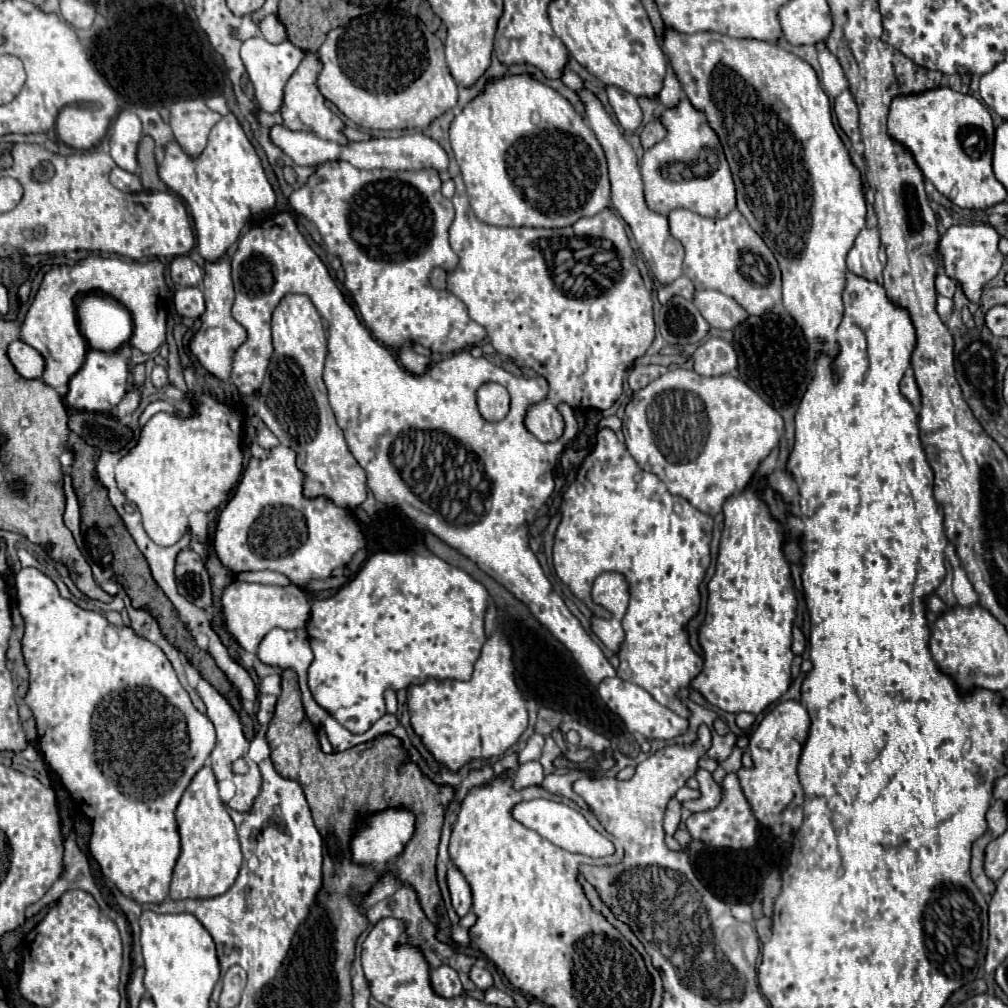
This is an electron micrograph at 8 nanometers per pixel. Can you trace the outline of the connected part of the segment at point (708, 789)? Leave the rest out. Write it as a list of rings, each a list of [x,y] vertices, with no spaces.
[[[704,769],[696,771],[696,779],[700,783],[700,797],[694,799],[694,801],[684,802],[682,806],[688,807],[692,813],[714,809],[722,801],[722,789],[720,789],[720,785]]]

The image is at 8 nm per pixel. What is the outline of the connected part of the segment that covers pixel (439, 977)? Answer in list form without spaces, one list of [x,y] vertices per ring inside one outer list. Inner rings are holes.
[[[448,965],[432,969],[430,981],[432,981],[434,991],[438,991],[438,995],[454,997],[454,995],[462,995],[462,991],[464,991],[462,983],[458,979],[458,973],[452,967],[448,967]]]

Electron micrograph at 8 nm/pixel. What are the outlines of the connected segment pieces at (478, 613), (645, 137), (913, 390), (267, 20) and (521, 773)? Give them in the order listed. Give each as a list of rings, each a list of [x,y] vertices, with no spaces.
[[[374,553],[356,579],[344,585],[334,597],[314,601],[306,625],[314,661],[308,671],[308,687],[320,707],[330,711],[346,729],[366,731],[384,713],[384,691],[424,683],[430,677],[466,681],[480,655],[484,635],[484,613],[488,591],[466,571],[442,561],[436,555],[420,557],[408,553]]]
[[[652,121],[652,123],[648,123],[648,125],[642,127],[642,131],[640,131],[640,143],[642,143],[644,149],[650,149],[650,147],[654,147],[658,141],[662,141],[664,135],[666,135],[664,127],[662,127],[658,121]]]
[[[912,369],[906,371],[906,375],[904,375],[902,383],[900,383],[900,391],[902,391],[902,395],[912,403],[914,411],[918,413],[918,411],[920,411],[920,389],[918,389],[918,383],[916,383],[916,379],[914,379],[914,371],[912,371]]]
[[[268,15],[268,17],[264,17],[262,21],[260,21],[260,31],[262,31],[262,35],[270,41],[270,43],[280,43],[280,41],[284,41],[286,37],[286,29],[282,27],[282,23],[278,21],[278,17],[276,15]]]
[[[528,761],[518,767],[516,777],[514,777],[514,787],[524,789],[530,785],[542,785],[542,779],[544,779],[542,765],[538,761]]]

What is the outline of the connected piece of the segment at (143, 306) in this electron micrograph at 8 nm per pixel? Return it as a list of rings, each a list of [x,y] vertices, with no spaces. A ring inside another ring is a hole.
[[[90,255],[76,267],[50,269],[40,283],[40,289],[26,313],[20,331],[20,339],[44,355],[46,369],[42,379],[50,387],[66,387],[78,367],[82,367],[82,359],[86,359],[86,341],[78,329],[74,299],[92,291],[112,295],[122,305],[126,305],[126,309],[134,315],[134,337],[130,339],[130,343],[142,353],[156,351],[166,339],[168,287],[164,281],[164,265],[158,259],[146,263],[128,263],[122,259],[104,259]]]

